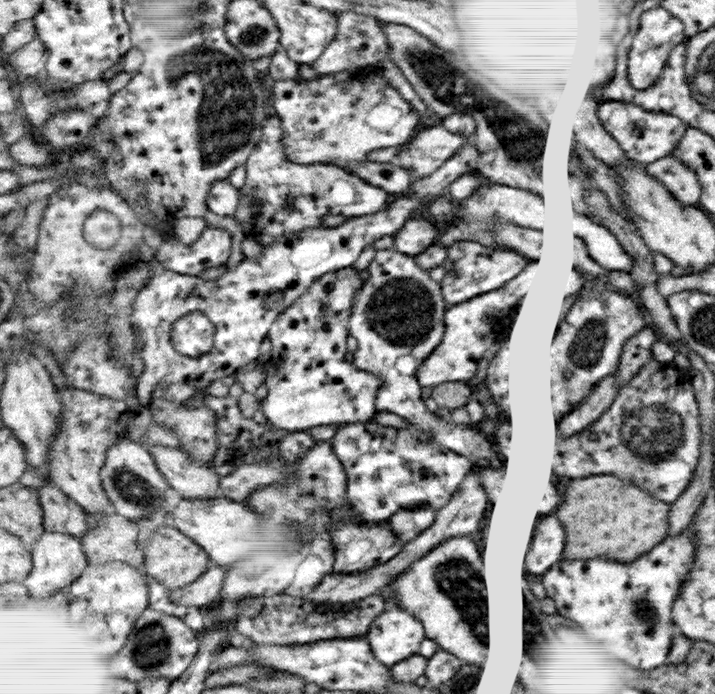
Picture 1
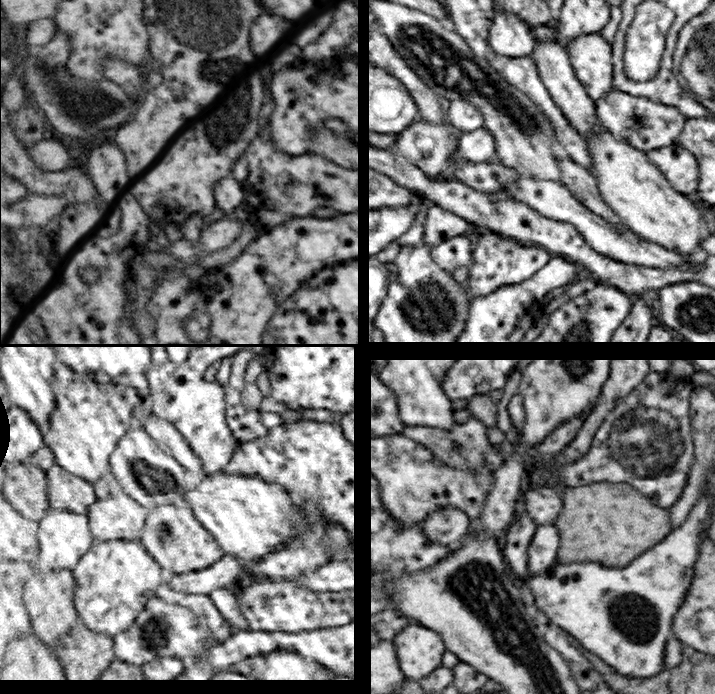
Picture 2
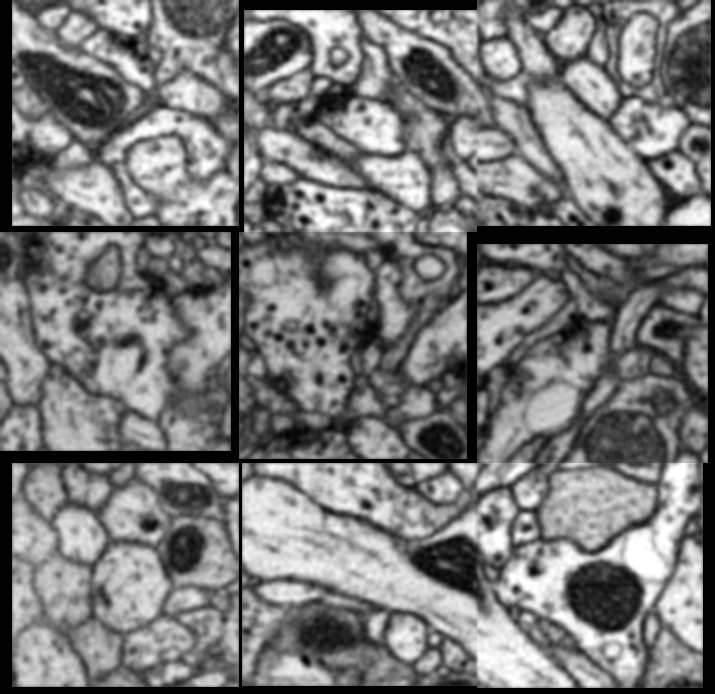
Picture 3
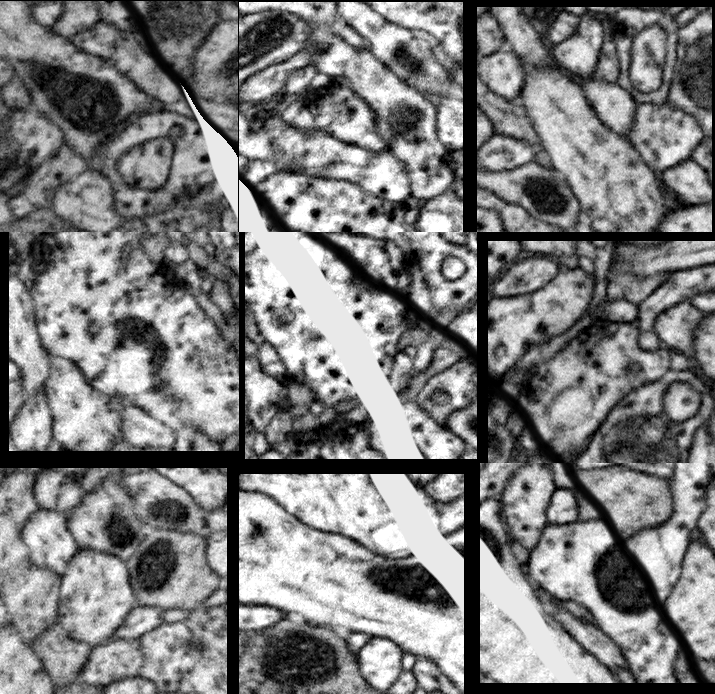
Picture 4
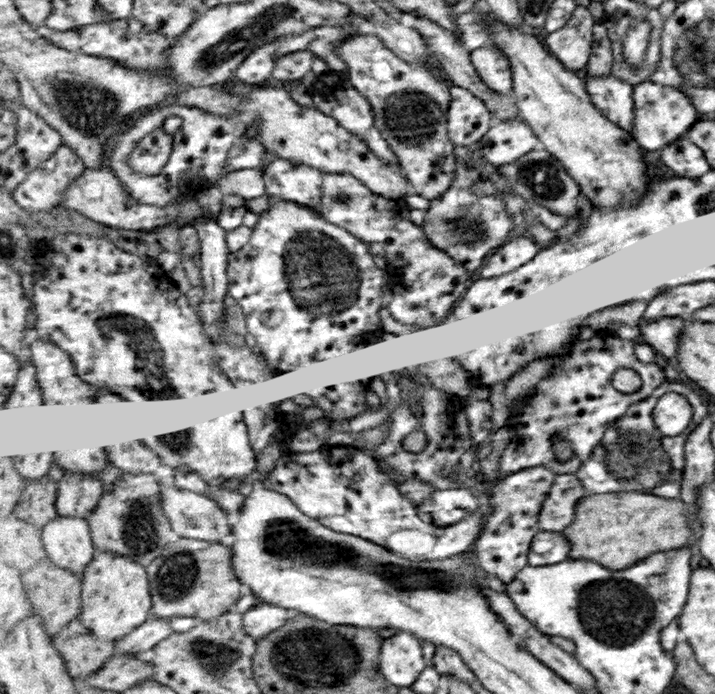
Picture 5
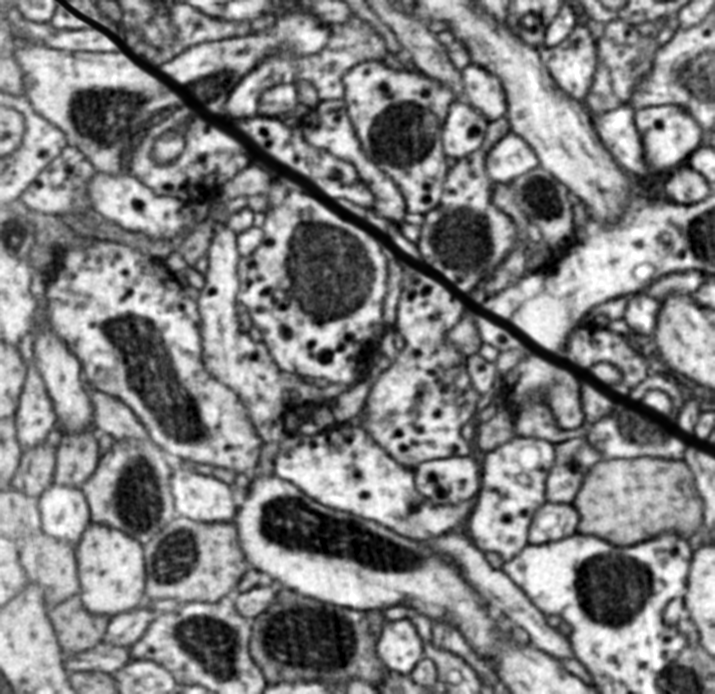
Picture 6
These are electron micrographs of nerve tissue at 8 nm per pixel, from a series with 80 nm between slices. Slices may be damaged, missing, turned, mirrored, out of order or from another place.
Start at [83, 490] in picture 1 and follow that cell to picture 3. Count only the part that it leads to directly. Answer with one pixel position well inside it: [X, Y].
[81, 429]

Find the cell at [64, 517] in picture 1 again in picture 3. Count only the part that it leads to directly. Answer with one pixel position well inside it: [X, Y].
[91, 490]

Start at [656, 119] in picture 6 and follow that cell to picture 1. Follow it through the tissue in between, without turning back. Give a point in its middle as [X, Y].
[648, 137]

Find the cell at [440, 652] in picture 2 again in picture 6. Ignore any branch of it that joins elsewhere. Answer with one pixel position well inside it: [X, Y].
[401, 648]

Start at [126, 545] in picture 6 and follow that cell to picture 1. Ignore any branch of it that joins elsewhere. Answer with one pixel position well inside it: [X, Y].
[105, 604]

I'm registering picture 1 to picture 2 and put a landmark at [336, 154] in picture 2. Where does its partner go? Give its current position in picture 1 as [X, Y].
[334, 165]

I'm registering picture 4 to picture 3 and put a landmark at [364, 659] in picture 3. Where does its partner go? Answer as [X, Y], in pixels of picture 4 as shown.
[340, 683]

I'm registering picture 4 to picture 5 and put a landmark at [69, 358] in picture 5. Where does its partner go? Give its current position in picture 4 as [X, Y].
[75, 366]

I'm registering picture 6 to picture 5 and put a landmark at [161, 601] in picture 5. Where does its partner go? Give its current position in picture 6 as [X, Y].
[159, 581]

